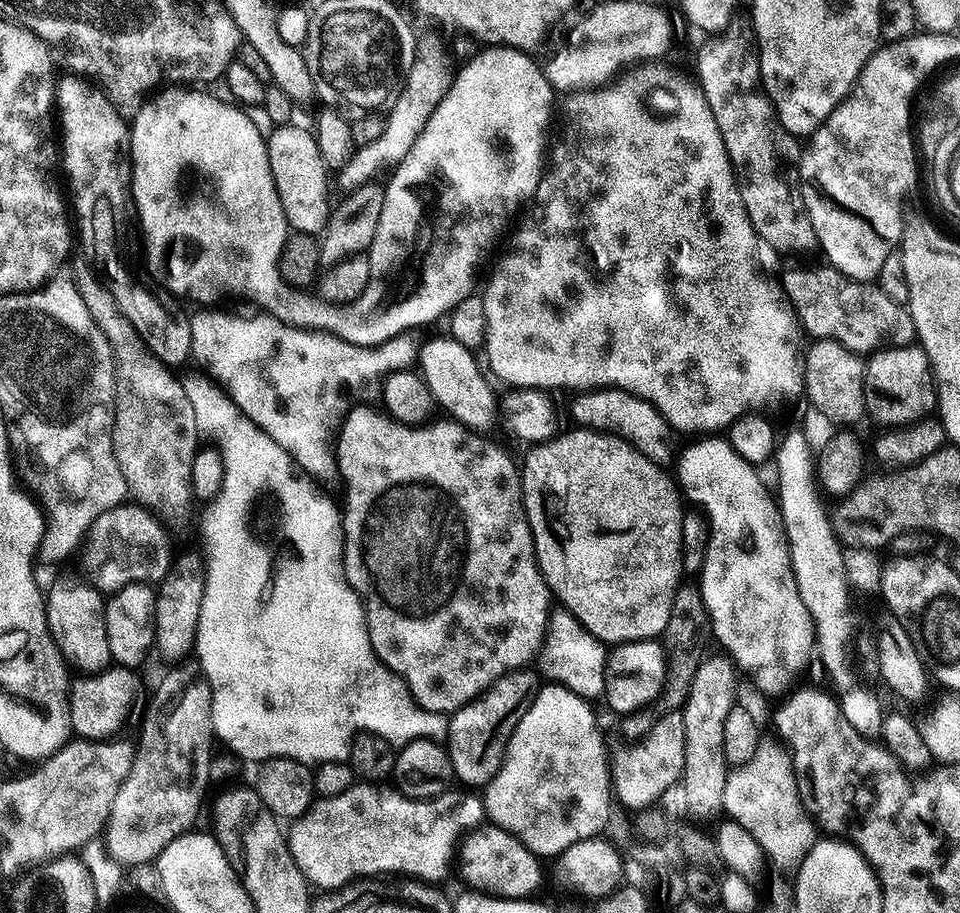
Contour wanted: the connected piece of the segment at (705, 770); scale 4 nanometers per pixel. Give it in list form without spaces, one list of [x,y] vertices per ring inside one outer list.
[[[705,655],[694,674],[688,700],[683,706],[686,726],[684,747],[684,774],[682,781],[686,790],[688,815],[693,821],[712,820],[724,812],[724,795],[730,765],[722,746],[722,730],[726,726],[726,714],[737,707],[736,676],[738,669],[727,655]]]

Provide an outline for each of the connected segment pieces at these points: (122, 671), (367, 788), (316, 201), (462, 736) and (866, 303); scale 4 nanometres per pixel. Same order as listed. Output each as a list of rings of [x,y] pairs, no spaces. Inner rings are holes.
[[[109,666],[102,672],[81,675],[81,680],[73,679],[68,689],[68,705],[72,719],[72,731],[85,740],[106,740],[128,720],[136,699],[140,696],[140,680],[131,668]]]
[[[354,782],[346,790],[342,790],[342,794],[334,794],[333,796],[322,796],[313,799],[310,805],[304,812],[300,813],[295,820],[287,825],[286,835],[288,838],[288,849],[294,858],[294,862],[298,866],[298,870],[302,870],[302,874],[308,879],[309,885],[316,890],[335,890],[343,888],[345,884],[353,883],[361,878],[380,878],[384,872],[401,872],[401,877],[415,878],[425,882],[440,882],[436,880],[444,880],[448,876],[448,867],[453,867],[454,851],[457,849],[462,837],[471,832],[473,828],[479,828],[485,823],[484,801],[479,795],[476,796],[475,791],[468,790],[464,792],[452,792],[446,790],[440,796],[434,796],[431,800],[411,800],[408,796],[403,796],[395,786],[377,786],[372,782]]]
[[[299,123],[281,124],[267,136],[268,157],[270,158],[270,174],[274,178],[274,186],[278,190],[278,202],[282,202],[282,214],[286,214],[286,222],[292,232],[301,232],[319,237],[328,224],[330,204],[328,206],[328,176],[330,170],[324,165],[322,154],[318,150],[318,142],[311,131],[299,128]]]
[[[531,667],[515,668],[499,676],[481,696],[475,696],[466,706],[451,713],[446,747],[457,781],[468,784],[464,786],[483,786],[491,782],[504,761],[504,751],[514,726],[518,726],[522,714],[530,710],[541,686],[541,677]]]
[[[831,266],[823,267],[792,268],[782,276],[784,295],[796,312],[801,329],[807,335],[809,332],[809,337],[818,340],[836,340],[857,354],[871,354],[886,348],[906,348],[916,340],[916,327],[905,305],[886,298],[886,294],[882,294],[882,290],[875,283],[852,280]]]

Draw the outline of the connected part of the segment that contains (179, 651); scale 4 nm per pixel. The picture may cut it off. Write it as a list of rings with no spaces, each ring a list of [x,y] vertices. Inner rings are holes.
[[[184,552],[181,556],[179,553],[168,568],[168,573],[155,585],[154,591],[156,612],[152,615],[152,623],[155,651],[160,651],[166,659],[172,660],[170,662],[183,661],[196,646],[198,614],[204,593],[204,560],[201,553]]]

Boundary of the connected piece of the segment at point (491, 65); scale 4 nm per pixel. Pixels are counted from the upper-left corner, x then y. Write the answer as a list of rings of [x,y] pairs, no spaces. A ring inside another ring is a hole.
[[[488,46],[480,51],[484,52],[478,53],[473,60],[466,61],[461,68],[459,65],[446,98],[442,98],[442,102],[438,102],[438,110],[430,114],[430,122],[426,122],[422,134],[418,134],[418,142],[410,146],[410,154],[406,154],[406,158],[402,158],[402,162],[387,177],[389,180],[386,180],[385,201],[381,217],[378,218],[377,233],[374,234],[376,244],[388,242],[392,236],[404,236],[408,232],[408,220],[412,219],[408,242],[402,254],[395,260],[387,261],[384,268],[394,268],[394,261],[396,268],[410,264],[422,264],[430,268],[424,270],[424,280],[418,288],[420,298],[416,300],[422,300],[422,294],[430,292],[432,302],[430,306],[422,306],[424,302],[408,302],[388,310],[386,316],[372,314],[374,302],[381,301],[384,292],[382,294],[375,286],[369,287],[359,299],[343,305],[342,335],[346,342],[376,348],[398,334],[412,332],[423,324],[434,323],[439,316],[447,317],[452,308],[458,306],[458,302],[473,295],[472,283],[476,280],[476,267],[479,266],[480,259],[495,246],[508,219],[516,211],[519,213],[522,205],[531,201],[538,190],[538,182],[546,167],[544,131],[552,116],[552,83],[549,82],[545,69],[541,65],[539,68],[529,53],[503,46]]]

